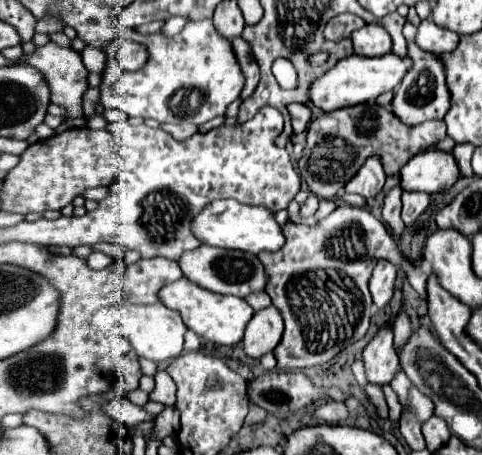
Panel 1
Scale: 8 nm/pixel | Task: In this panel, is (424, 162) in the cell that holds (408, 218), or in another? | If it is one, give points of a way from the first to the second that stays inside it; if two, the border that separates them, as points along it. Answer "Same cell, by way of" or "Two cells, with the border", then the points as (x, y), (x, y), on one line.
Two cells, with the border (403, 190), (407, 190), (410, 192), (425, 192), (431, 195)

